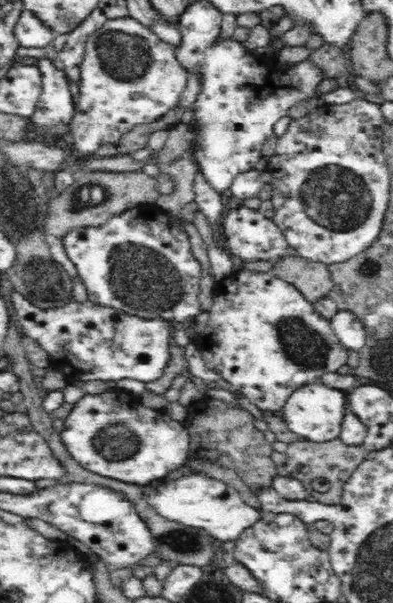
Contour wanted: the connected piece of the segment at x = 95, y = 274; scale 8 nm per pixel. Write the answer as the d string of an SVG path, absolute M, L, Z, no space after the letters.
M138 206L137 208L130 209L130 211L121 211L120 213L118 213L118 215L114 214L113 216L110 216L110 219L102 227L77 227L71 229L65 236L62 237L62 239L65 245L65 251L67 252L67 256L72 260L72 263L74 263L77 269L77 274L84 280L84 283L86 284L89 293L88 296L92 297L94 299L94 302L102 303L102 305L104 306L114 307L114 309L118 309L121 313L133 314L134 316L142 318L176 319L176 321L184 321L184 319L188 319L188 317L192 318L197 315L196 311L198 311L201 307L200 285L202 285L202 265L198 262L196 254L194 254L193 250L191 249L186 230L180 225L180 223L178 223L178 221L176 221L176 219L173 219L173 217L168 214L164 209L160 211L160 207L150 207L150 209L146 209L146 207Z

